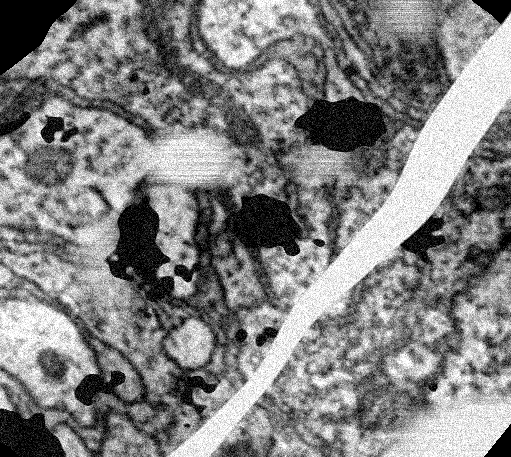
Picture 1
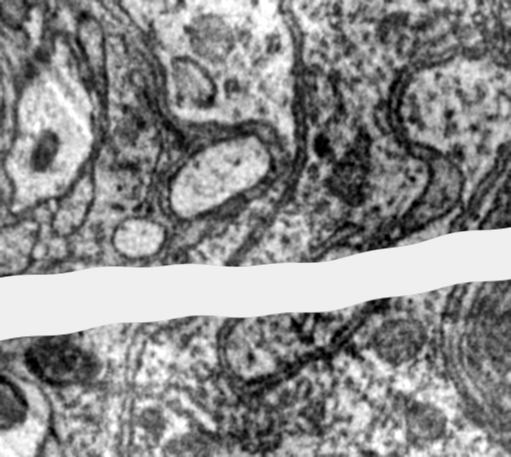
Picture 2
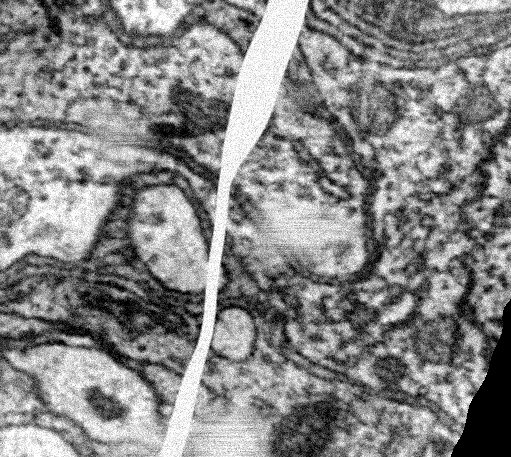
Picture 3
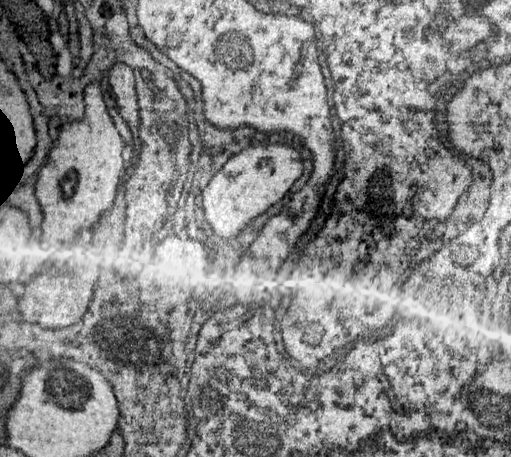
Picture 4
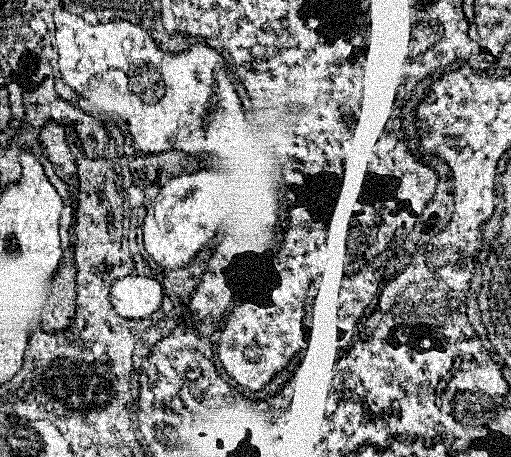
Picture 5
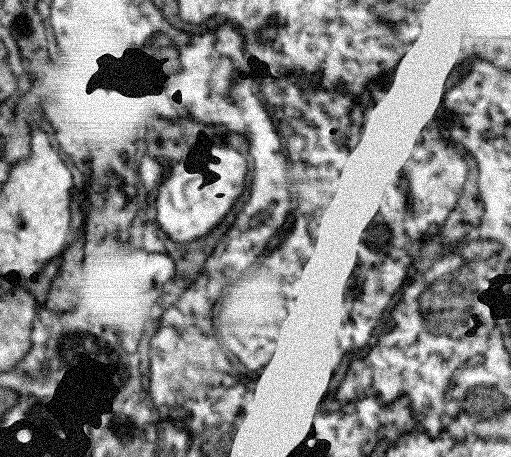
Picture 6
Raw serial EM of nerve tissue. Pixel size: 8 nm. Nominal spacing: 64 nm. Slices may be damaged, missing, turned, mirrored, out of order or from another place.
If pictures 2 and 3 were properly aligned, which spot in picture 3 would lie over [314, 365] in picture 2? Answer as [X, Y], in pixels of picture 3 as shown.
[370, 199]

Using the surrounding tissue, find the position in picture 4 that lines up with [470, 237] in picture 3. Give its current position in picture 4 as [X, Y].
[359, 443]

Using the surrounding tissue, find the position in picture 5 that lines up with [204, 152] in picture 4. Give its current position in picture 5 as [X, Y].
[133, 188]

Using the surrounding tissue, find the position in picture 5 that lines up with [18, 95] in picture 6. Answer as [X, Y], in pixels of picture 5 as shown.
[20, 130]

